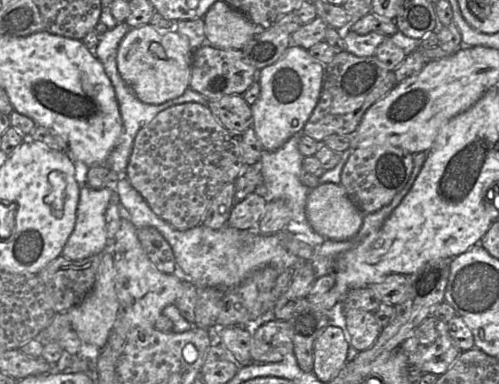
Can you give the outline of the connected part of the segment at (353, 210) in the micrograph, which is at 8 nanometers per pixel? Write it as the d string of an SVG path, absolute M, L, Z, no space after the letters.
M326 183L310 190L306 215L316 233L328 240L345 241L358 234L365 214L341 185Z

